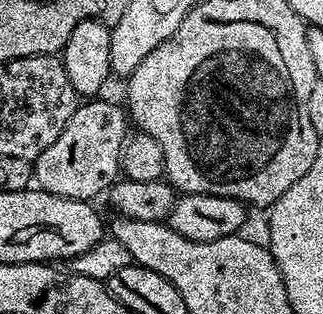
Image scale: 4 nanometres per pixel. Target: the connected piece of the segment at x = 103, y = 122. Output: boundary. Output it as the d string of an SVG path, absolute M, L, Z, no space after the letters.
M89 98L78 103L75 114L71 114L67 126L63 126L63 134L59 134L59 138L55 138L55 142L51 142L51 146L47 146L47 150L43 150L43 154L39 154L33 161L33 180L40 191L72 200L93 202L100 192L102 195L119 179L121 151L125 148L125 141L131 132L131 120L122 105L120 108L109 100L101 99Z

